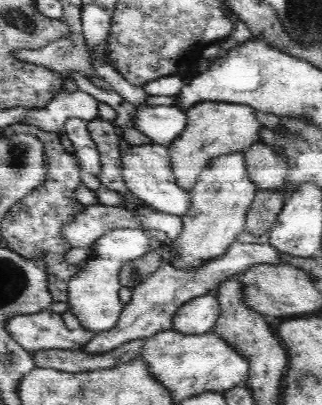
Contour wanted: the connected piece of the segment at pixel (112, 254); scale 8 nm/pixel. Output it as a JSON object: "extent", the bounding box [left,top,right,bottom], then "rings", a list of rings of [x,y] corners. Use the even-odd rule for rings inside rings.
{"extent":[68,228,154,335],"rings":[[[113,228],[102,232],[90,246],[96,253],[94,258],[78,266],[78,271],[68,280],[68,307],[74,314],[81,327],[89,327],[96,335],[100,331],[115,326],[124,303],[117,296],[121,288],[118,276],[121,267],[127,260],[143,258],[143,254],[152,247],[154,242],[147,236],[146,231],[138,228]]]}

